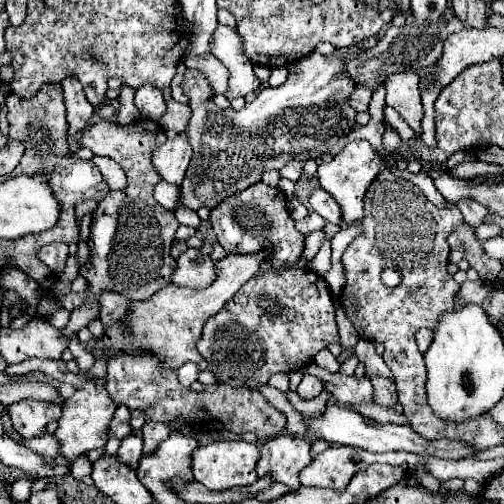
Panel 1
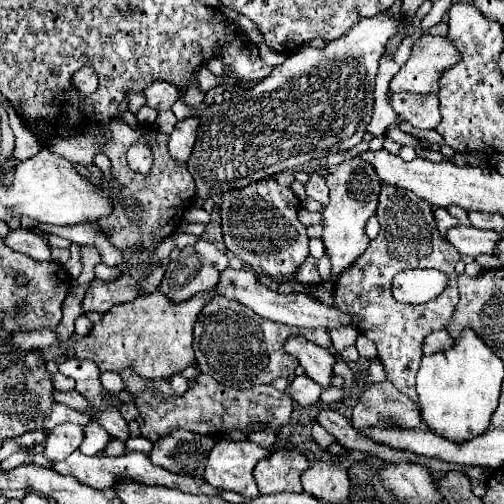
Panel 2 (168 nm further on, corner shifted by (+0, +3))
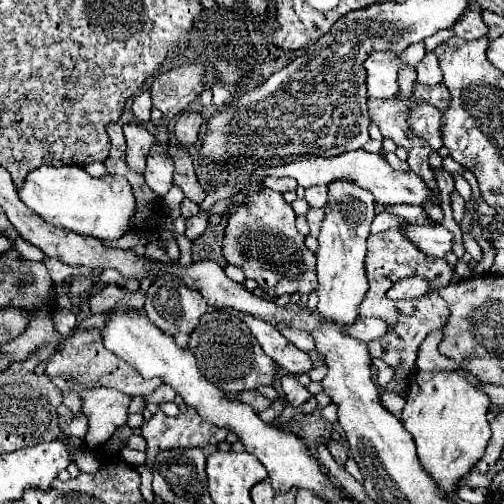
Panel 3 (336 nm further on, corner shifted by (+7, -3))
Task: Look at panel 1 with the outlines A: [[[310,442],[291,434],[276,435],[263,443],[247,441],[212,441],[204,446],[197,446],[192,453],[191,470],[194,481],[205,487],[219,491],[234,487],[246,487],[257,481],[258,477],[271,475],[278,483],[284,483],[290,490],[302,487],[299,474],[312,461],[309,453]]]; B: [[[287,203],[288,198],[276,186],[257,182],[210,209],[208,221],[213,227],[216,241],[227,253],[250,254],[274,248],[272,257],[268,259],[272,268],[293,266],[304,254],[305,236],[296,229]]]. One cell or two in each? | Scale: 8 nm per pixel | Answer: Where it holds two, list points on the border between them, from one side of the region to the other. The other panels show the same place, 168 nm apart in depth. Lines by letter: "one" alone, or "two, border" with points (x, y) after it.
A: two, border (261, 443), (259, 458), (255, 466), (259, 476)
B: one

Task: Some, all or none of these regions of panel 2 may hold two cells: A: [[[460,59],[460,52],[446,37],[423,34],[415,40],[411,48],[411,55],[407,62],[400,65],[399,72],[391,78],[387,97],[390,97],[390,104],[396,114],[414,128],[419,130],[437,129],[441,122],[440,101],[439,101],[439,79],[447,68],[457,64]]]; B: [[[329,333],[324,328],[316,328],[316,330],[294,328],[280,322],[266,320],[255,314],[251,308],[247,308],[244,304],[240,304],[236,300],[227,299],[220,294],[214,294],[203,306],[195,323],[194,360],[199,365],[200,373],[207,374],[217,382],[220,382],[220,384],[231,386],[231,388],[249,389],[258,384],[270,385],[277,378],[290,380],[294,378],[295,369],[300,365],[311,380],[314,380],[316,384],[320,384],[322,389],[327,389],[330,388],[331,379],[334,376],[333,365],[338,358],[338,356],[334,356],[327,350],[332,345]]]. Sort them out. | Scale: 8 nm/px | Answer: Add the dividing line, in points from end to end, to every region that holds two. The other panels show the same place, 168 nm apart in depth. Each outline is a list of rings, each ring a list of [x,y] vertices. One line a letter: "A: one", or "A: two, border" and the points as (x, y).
A: two, border (437, 94), (431, 92), (408, 92), (404, 90), (398, 91), (390, 97)
B: two, border (328, 348), (302, 334), (289, 336), (283, 342), (282, 348), (298, 364)

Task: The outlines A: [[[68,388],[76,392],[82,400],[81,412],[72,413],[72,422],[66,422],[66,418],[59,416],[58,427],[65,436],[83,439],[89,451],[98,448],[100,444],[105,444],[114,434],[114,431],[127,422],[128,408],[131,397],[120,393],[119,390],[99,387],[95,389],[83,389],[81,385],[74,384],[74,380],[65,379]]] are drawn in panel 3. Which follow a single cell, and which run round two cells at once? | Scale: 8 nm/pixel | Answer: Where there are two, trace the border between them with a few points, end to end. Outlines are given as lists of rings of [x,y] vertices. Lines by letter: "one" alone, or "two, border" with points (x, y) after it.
A: two, border (80, 412), (86, 419), (86, 432), (83, 438)

